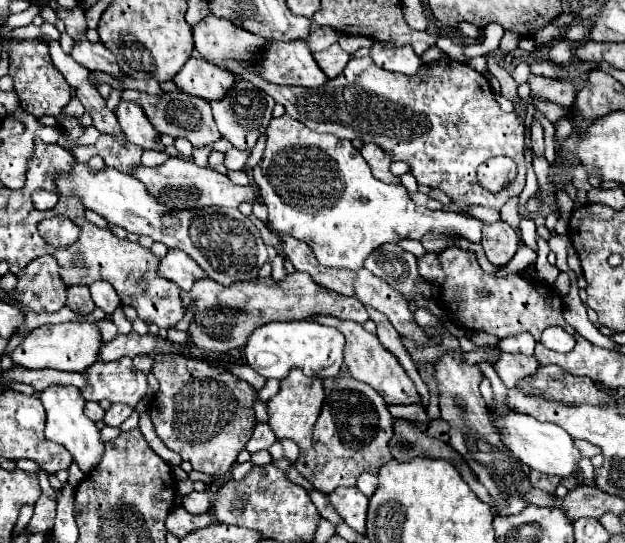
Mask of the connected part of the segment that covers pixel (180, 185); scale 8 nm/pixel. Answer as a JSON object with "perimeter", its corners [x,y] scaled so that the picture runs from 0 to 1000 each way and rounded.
{"perimeter":[[[270,291],[264,302],[235,309],[229,302],[213,306],[210,324],[226,331],[235,354],[251,365],[251,372],[264,376],[267,383],[299,387],[299,383],[331,383],[331,379],[363,379],[379,383],[386,372],[408,372],[414,350],[405,343],[379,343],[360,320],[344,317],[341,309],[322,309],[312,298],[293,298],[290,291]]]}

